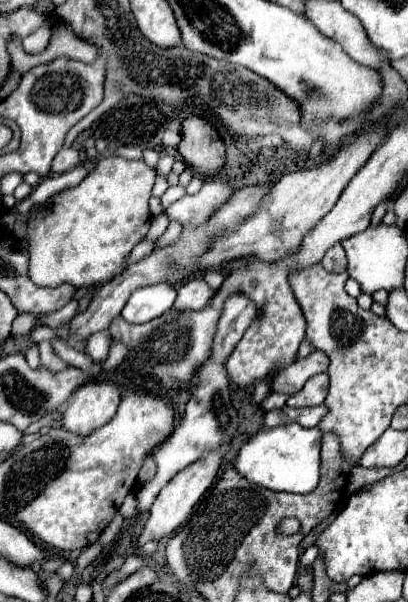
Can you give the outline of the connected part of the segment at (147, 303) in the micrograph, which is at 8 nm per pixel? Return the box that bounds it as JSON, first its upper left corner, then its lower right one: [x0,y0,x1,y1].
[121,285,175,323]

